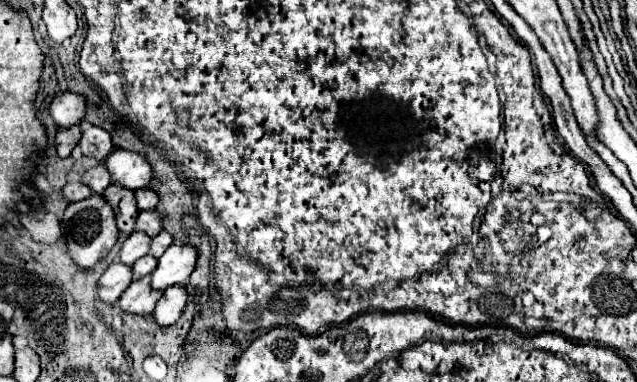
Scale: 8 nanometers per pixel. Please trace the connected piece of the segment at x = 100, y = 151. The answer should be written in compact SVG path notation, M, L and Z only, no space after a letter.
M89 126L89 128L83 130L79 146L81 146L81 152L85 156L93 156L99 162L113 150L109 132L103 130L103 128L97 128L97 126Z

